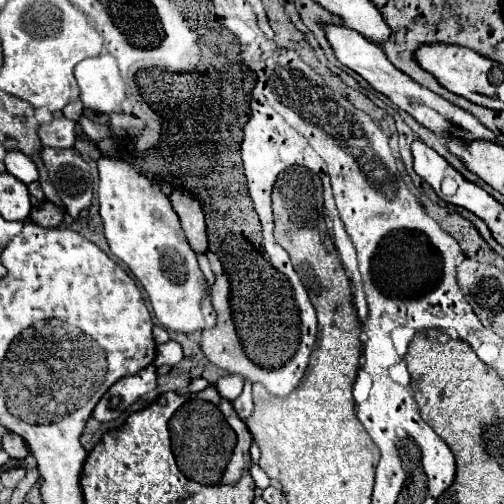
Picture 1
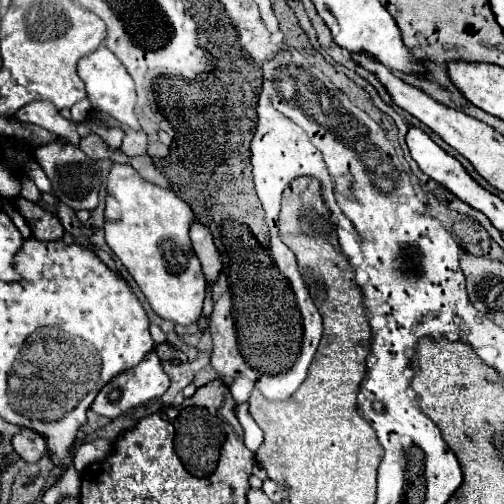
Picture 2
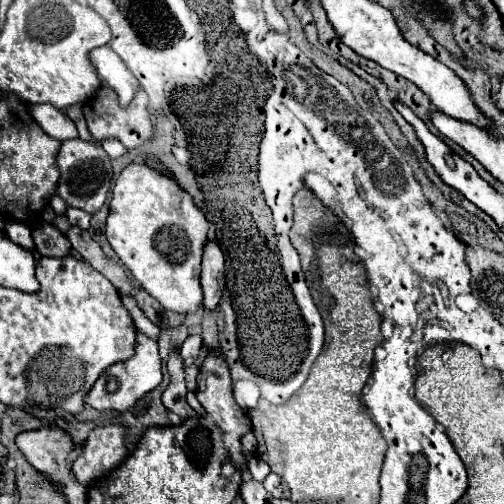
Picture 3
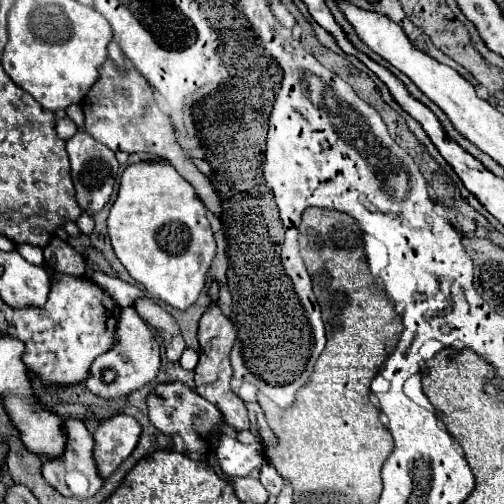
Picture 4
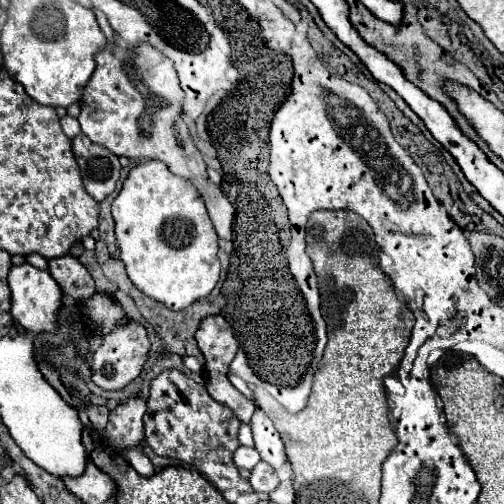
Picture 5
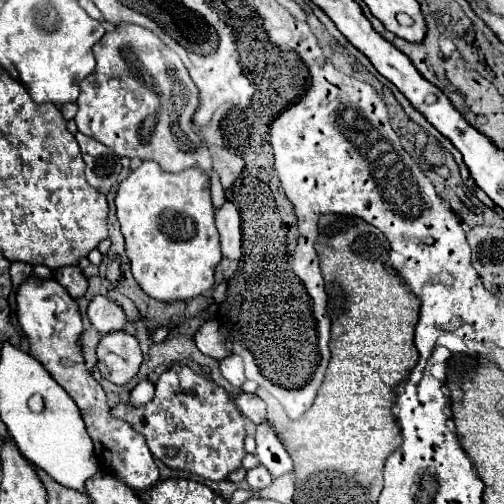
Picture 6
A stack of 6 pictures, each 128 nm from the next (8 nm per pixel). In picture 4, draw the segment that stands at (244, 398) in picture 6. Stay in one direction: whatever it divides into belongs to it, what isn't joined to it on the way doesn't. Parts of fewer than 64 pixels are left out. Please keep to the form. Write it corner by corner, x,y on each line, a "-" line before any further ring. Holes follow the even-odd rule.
212,304
204,316
200,318
200,328
198,328
198,342
200,342
200,362
194,368
196,372
196,392
202,398
208,398
208,402
216,404
220,412
224,414
226,422
234,426
236,431
247,430
250,427
248,410
246,404
232,392
230,388
230,378
232,378
232,368
230,368
230,350
236,340
236,330
234,324
220,312
216,304

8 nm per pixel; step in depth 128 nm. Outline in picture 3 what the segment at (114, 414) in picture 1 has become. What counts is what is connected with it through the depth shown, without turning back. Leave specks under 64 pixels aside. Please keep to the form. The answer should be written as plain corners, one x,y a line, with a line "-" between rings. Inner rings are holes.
136,330
134,354
128,360
122,360
122,362
116,362
112,366
108,366
98,376
94,386
88,390
88,396
84,398
84,402
90,404
96,410
124,412
124,410
132,408
138,398
142,398
146,392
150,392
152,388
156,388
162,382
162,370
160,368
162,368
162,360
160,360
160,354
158,354
156,340
152,340
144,332

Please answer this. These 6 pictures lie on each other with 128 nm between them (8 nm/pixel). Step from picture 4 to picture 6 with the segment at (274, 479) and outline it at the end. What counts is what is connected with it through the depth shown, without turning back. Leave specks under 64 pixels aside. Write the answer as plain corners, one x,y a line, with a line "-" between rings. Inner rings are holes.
258,464
256,468
246,472
246,482
248,482
250,488
264,488
264,486
268,486
272,482
272,476
262,464

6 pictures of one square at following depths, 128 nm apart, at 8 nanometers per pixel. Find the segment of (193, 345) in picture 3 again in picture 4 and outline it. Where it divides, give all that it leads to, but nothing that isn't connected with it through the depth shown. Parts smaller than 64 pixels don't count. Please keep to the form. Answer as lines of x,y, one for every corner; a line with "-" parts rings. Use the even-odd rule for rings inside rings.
185,349
179,360
180,365
186,370
194,370
199,361
198,352
192,349

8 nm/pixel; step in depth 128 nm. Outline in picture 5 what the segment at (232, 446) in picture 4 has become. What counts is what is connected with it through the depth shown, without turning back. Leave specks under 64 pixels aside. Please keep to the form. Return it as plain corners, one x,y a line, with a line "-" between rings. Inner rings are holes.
240,446
236,452
234,452
234,462
238,468
246,468
246,470
252,470
258,462
260,462
260,456
256,452
256,448
248,448
248,446

